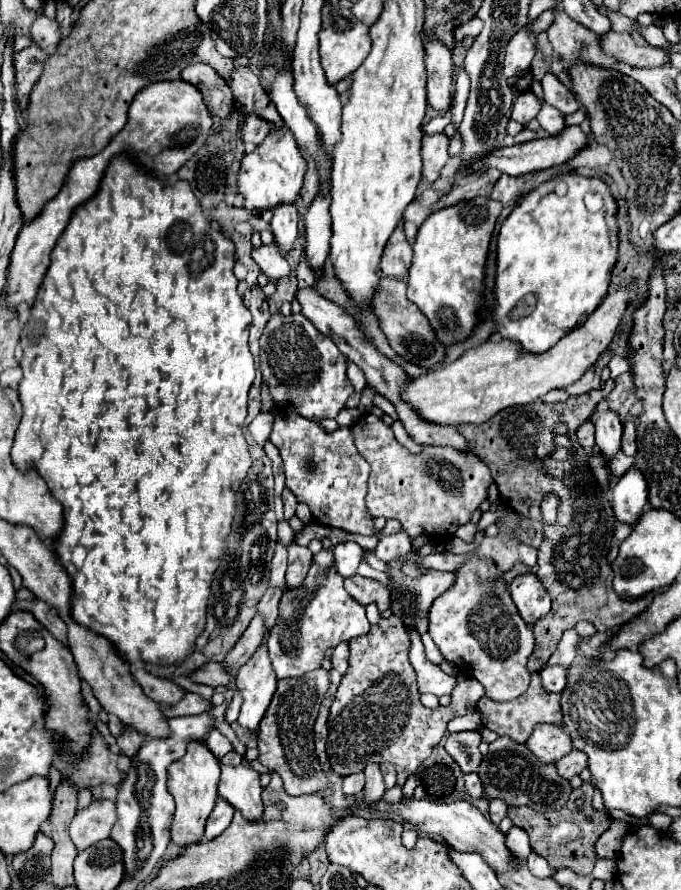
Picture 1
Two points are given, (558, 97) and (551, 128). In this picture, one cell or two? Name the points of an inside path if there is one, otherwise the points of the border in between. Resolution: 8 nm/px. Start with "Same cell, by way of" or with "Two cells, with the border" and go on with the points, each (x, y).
Two cells, with the border (545, 103), (550, 104), (550, 106), (553, 106), (555, 109), (558, 109), (565, 117)

